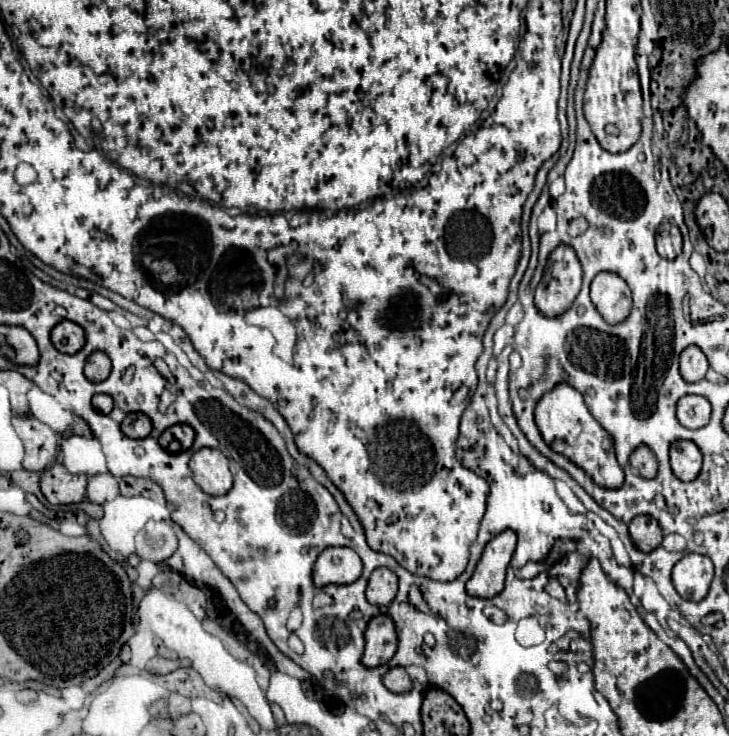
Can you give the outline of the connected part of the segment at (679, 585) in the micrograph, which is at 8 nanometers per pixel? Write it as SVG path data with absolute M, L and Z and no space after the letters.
M689 553L673 567L671 581L677 593L687 601L701 601L713 579L713 563L705 555Z

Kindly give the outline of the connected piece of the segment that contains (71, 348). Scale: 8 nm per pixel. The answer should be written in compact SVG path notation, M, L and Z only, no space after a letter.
M63 319L63 321L59 321L53 327L51 341L53 341L57 351L73 355L73 353L77 353L85 345L85 333L83 333L83 329L77 323Z

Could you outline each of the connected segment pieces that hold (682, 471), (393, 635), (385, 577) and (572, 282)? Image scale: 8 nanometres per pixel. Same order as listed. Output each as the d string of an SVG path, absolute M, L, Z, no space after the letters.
M677 441L671 445L671 469L681 481L693 481L699 475L701 459L701 451L693 441Z
M381 613L369 621L369 627L365 631L365 653L361 657L361 663L367 669L375 669L379 665L385 665L397 651L397 631L393 621Z
M385 567L375 569L367 585L367 601L377 607L389 607L397 595L397 575Z
M557 247L547 261L541 283L535 289L535 307L545 317L563 315L581 289L581 263L571 247Z

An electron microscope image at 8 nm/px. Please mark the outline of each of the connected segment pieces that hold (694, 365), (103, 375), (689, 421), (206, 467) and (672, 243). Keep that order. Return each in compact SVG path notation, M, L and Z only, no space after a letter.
M691 345L687 347L683 353L681 353L681 377L687 381L687 383L695 383L695 381L701 381L705 377L709 369L709 363L707 363L707 357L705 353Z
M95 351L87 357L87 363L85 363L85 377L93 383L99 383L99 381L105 381L111 373L111 359L101 353L101 351Z
M685 395L677 403L677 419L687 429L699 429L709 423L711 405L701 395Z
M199 449L191 457L195 483L209 495L225 495L231 489L231 471L227 457L219 449Z
M663 221L657 231L657 253L663 259L675 259L681 253L681 231L675 223Z

